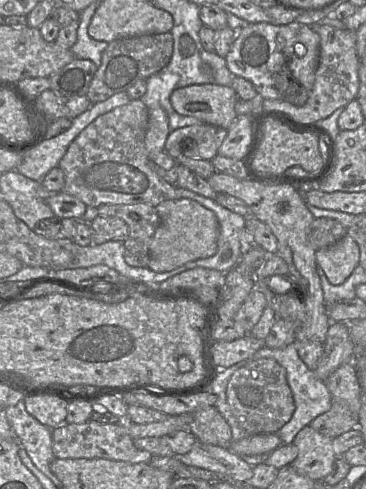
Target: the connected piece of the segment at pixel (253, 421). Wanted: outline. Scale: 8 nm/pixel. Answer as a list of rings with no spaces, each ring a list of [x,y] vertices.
[[[272,358],[251,360],[237,369],[227,384],[226,395],[232,413],[248,435],[278,433],[295,411],[286,371]]]

